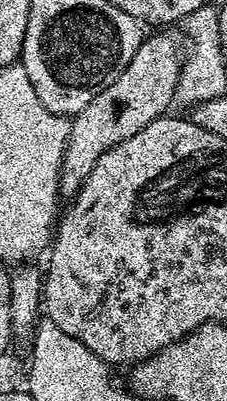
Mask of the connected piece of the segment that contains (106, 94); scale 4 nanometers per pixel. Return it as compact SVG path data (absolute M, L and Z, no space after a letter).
M160 29L152 36L141 38L134 57L130 57L130 65L114 81L114 85L106 85L82 113L71 120L72 128L66 145L66 153L60 170L60 198L64 201L75 199L82 189L86 177L90 177L90 169L98 165L98 157L114 145L126 141L126 137L134 137L134 133L142 133L150 121L167 116L168 106L173 105L176 98L182 54L180 55L179 34L171 35L168 29Z

